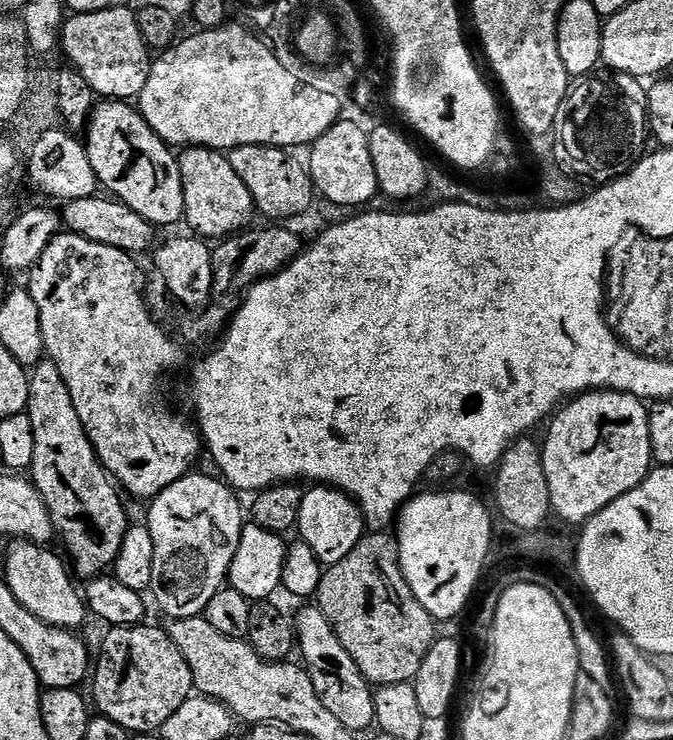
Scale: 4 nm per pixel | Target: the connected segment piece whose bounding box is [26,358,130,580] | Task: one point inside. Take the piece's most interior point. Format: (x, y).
(86, 510)

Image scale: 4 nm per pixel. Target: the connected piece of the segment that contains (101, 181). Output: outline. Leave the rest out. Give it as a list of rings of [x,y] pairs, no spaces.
[[[119,100],[97,103],[88,120],[86,136],[88,136],[86,147],[90,166],[94,166],[99,187],[105,193],[111,194],[117,201],[129,207],[134,214],[148,220],[153,226],[176,224],[184,220],[184,191],[177,153],[165,144],[162,138],[158,138],[154,130],[150,130],[142,114],[131,103]]]

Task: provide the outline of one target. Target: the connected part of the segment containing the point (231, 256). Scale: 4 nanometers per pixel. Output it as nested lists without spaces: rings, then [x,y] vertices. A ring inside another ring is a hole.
[[[288,226],[268,227],[272,228],[253,227],[251,230],[227,237],[215,245],[212,253],[213,297],[219,298],[223,292],[243,293],[256,281],[282,271],[291,262],[292,257],[301,252],[302,243],[300,244],[299,238],[288,229]]]

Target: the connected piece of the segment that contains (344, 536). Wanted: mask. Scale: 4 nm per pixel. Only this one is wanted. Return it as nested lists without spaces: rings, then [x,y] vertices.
[[[315,485],[309,487],[302,495],[301,506],[296,519],[296,530],[300,532],[299,539],[310,546],[321,565],[332,567],[366,535],[364,515],[360,513],[360,506],[339,488],[331,485]]]

